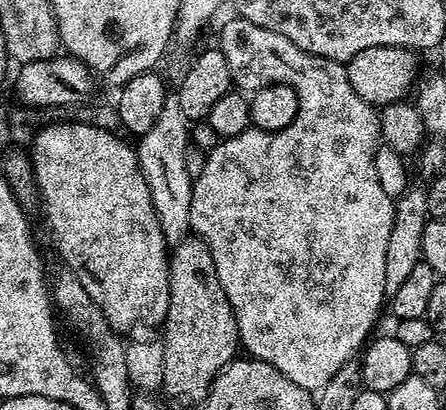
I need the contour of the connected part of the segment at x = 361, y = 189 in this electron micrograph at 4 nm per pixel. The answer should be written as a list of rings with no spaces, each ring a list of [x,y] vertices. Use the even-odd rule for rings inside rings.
[[[232,17],[224,25],[217,46],[225,53],[229,69],[236,80],[252,79],[252,84],[255,85],[264,83],[289,85],[297,93],[299,108],[297,117],[285,129],[280,131],[249,129],[237,137],[220,141],[213,150],[206,152],[205,169],[202,170],[201,177],[197,177],[191,184],[190,230],[198,238],[206,241],[213,253],[217,275],[221,277],[221,289],[225,289],[225,297],[229,297],[229,305],[235,314],[242,350],[250,358],[273,365],[281,373],[285,373],[289,381],[301,385],[301,389],[317,393],[327,384],[329,377],[333,377],[333,373],[341,369],[341,365],[352,362],[354,355],[351,354],[355,350],[356,354],[368,342],[375,317],[382,305],[383,308],[385,305],[385,248],[389,245],[389,233],[393,229],[395,205],[385,193],[385,189],[381,189],[381,181],[377,181],[375,153],[381,143],[379,116],[376,108],[361,97],[357,97],[357,93],[353,93],[353,85],[349,85],[347,68],[344,64],[305,53],[297,49],[297,45],[293,45],[289,37],[281,37],[281,33],[261,29],[261,25],[253,25],[253,21]]]

